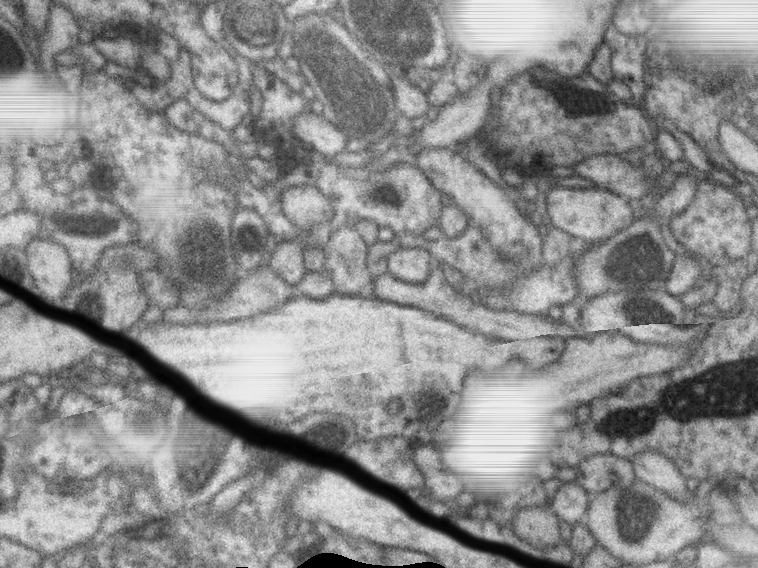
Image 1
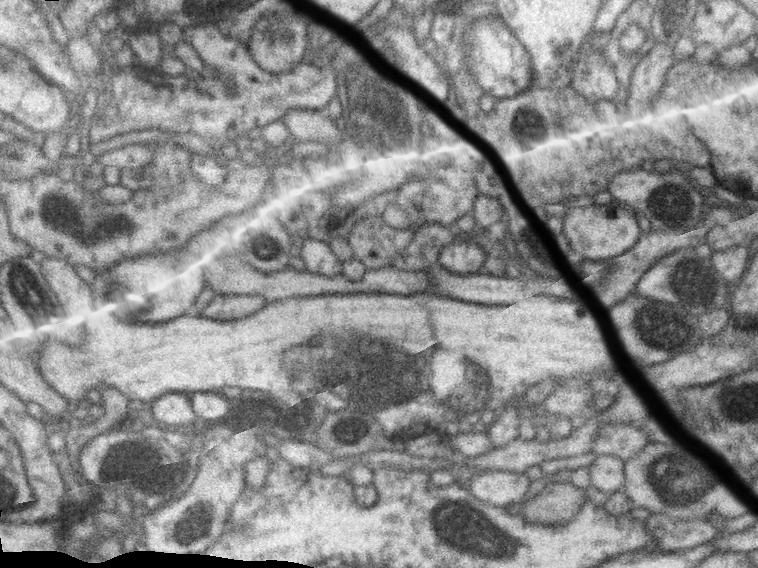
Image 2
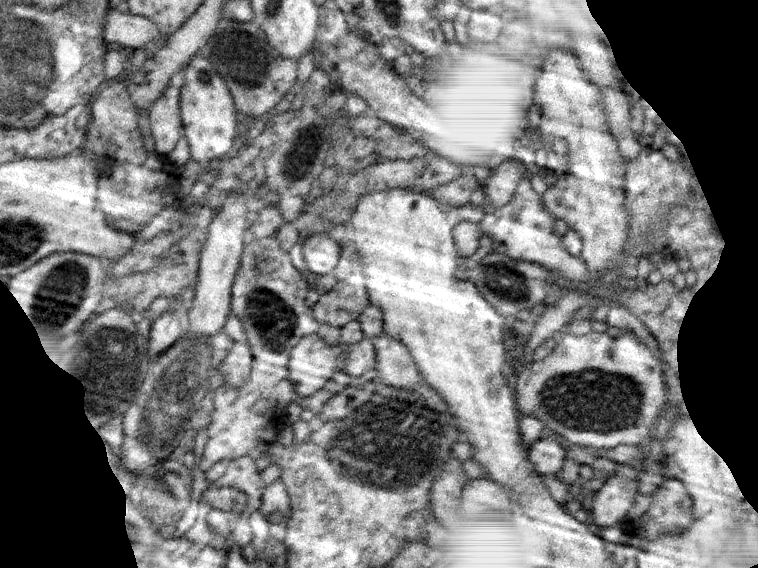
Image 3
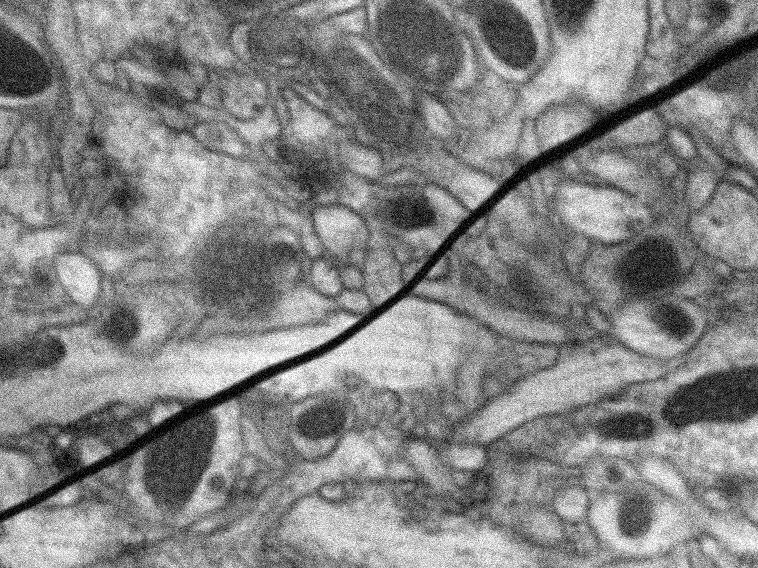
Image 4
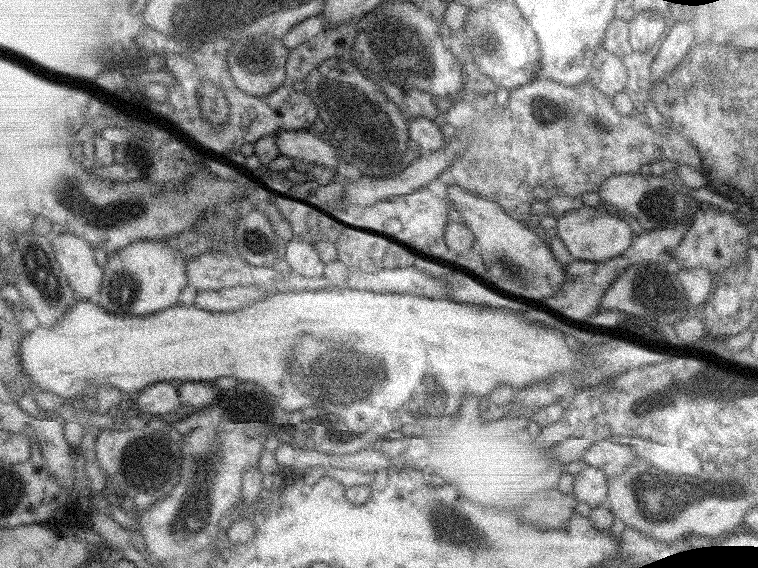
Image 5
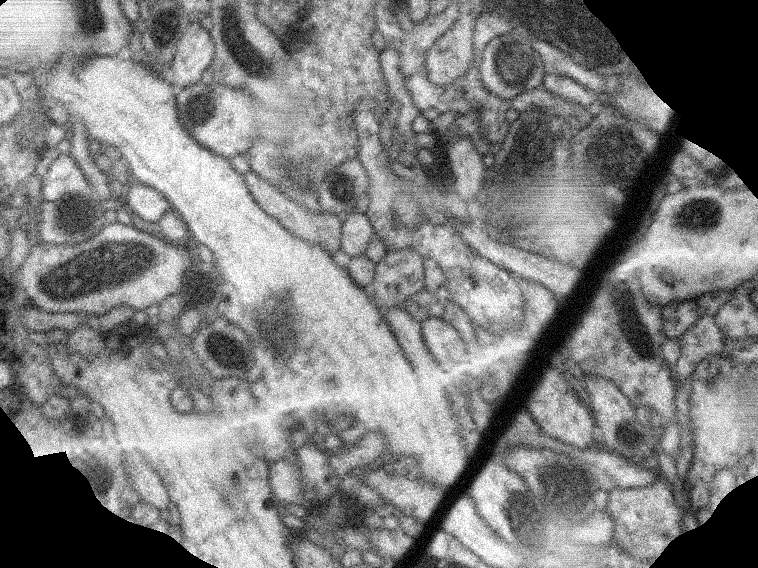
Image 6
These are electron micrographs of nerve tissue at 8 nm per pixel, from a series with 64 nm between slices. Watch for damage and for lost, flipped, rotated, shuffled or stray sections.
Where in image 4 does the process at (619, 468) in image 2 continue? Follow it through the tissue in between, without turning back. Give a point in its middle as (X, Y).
(571, 505)

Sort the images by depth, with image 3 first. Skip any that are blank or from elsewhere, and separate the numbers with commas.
3, 4, 1, 6, 5, 2

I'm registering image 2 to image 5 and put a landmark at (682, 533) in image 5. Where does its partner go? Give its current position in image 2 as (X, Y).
(704, 518)

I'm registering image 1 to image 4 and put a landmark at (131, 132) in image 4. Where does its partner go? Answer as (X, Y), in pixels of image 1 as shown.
(104, 115)

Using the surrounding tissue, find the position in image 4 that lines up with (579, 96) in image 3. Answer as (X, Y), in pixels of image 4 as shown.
(470, 565)

